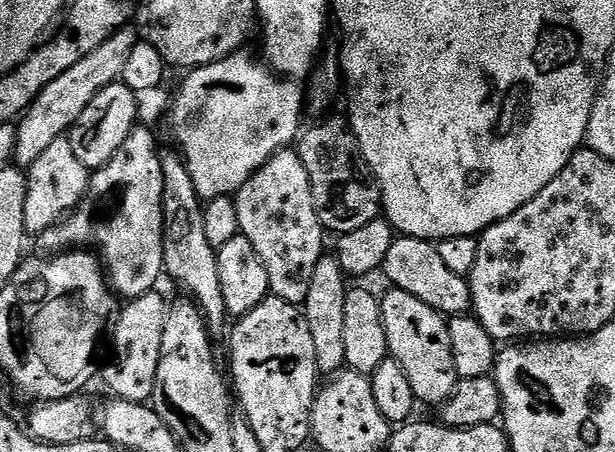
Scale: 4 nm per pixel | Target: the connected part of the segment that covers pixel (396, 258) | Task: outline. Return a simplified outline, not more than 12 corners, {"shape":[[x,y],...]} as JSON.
{"shape":[[393,238],[382,275],[440,315],[472,311],[427,239]]}

